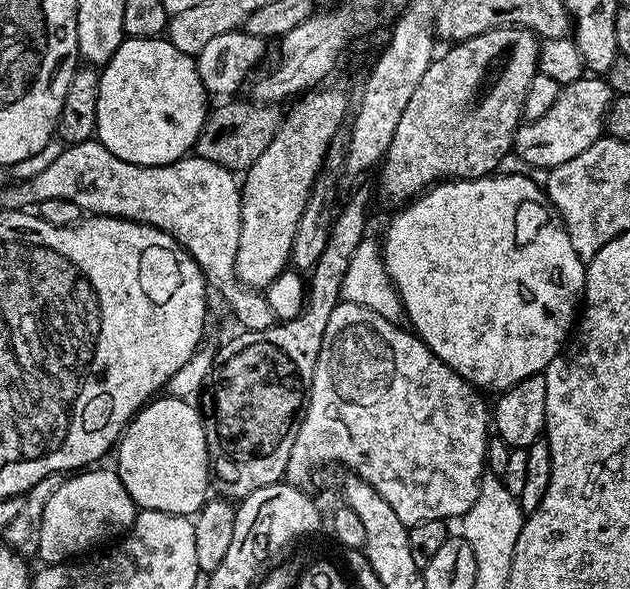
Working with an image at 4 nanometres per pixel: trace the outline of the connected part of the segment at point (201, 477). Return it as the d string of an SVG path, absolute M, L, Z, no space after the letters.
M161 395L132 418L115 447L115 472L140 510L194 516L205 504L211 482L205 423L190 400Z

